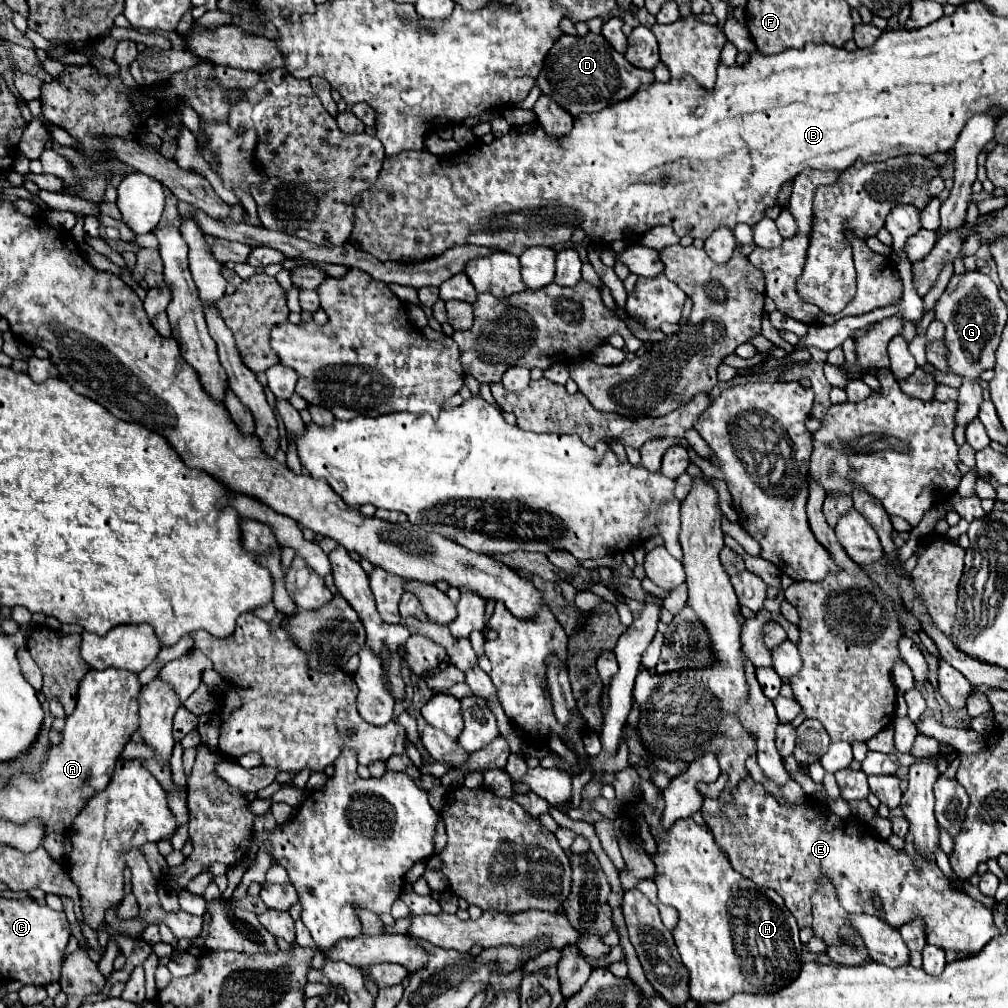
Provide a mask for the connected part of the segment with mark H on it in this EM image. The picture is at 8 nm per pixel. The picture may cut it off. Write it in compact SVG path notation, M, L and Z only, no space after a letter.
M660 799L656 805L646 805L642 801L632 803L628 807L630 815L642 813L650 823L650 831L656 839L658 851L652 857L656 865L656 885L658 899L664 905L670 905L678 911L678 925L672 929L676 947L680 951L682 963L690 973L690 997L698 1005L706 1005L712 999L730 999L738 991L746 993L776 993L790 985L802 967L802 943L798 937L798 925L792 913L784 907L782 897L772 889L762 889L736 873L728 861L728 857L716 845L712 833L694 823L692 817L680 819L672 825L670 831L660 829L660 815L664 809L664 801Z

